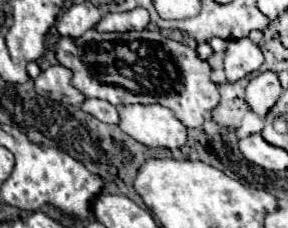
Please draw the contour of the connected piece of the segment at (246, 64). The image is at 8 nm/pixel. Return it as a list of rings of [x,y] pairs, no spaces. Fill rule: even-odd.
[[[247,37],[229,41],[229,47],[225,51],[225,73],[227,81],[237,81],[253,71],[257,71],[263,63],[261,49]]]

